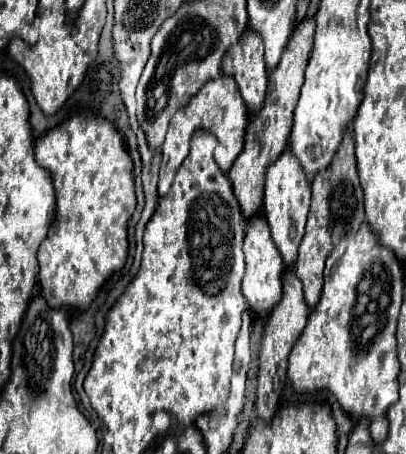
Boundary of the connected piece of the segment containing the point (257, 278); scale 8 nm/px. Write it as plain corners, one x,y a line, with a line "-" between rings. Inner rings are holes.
256,214
248,220
248,230
246,230
242,252
244,252
244,260
246,260
246,274
244,274
244,280
242,280
242,294
246,296
252,312
268,314
278,304
278,300
282,296
284,262
282,262
280,252
276,250
272,238
270,238
270,228
268,228
262,214

